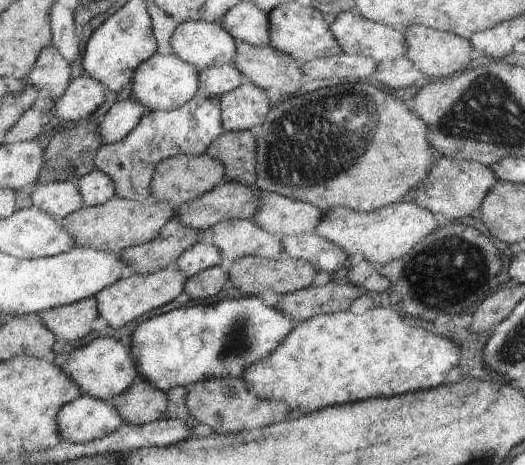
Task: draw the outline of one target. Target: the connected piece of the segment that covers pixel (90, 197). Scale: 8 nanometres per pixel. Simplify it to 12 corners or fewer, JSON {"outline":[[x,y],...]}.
{"outline":[[97,169],[75,181],[85,206],[116,195],[112,177]]}

